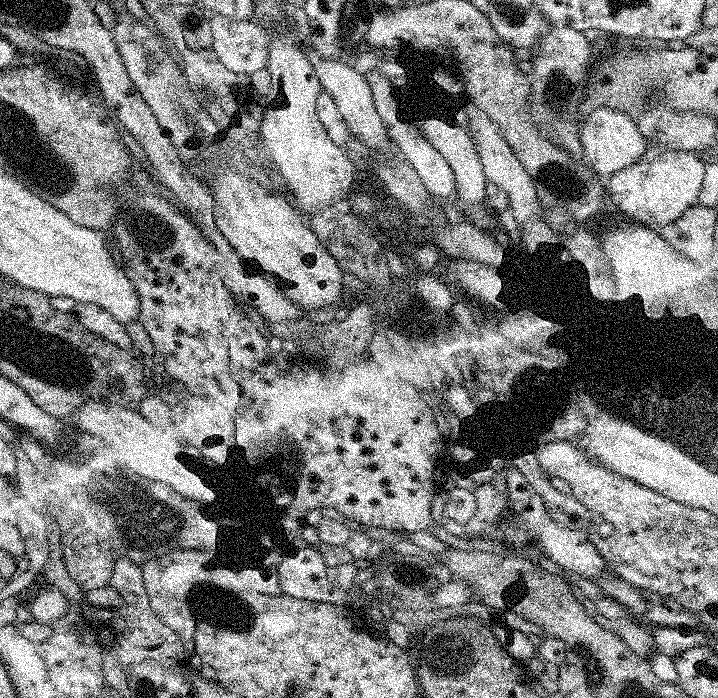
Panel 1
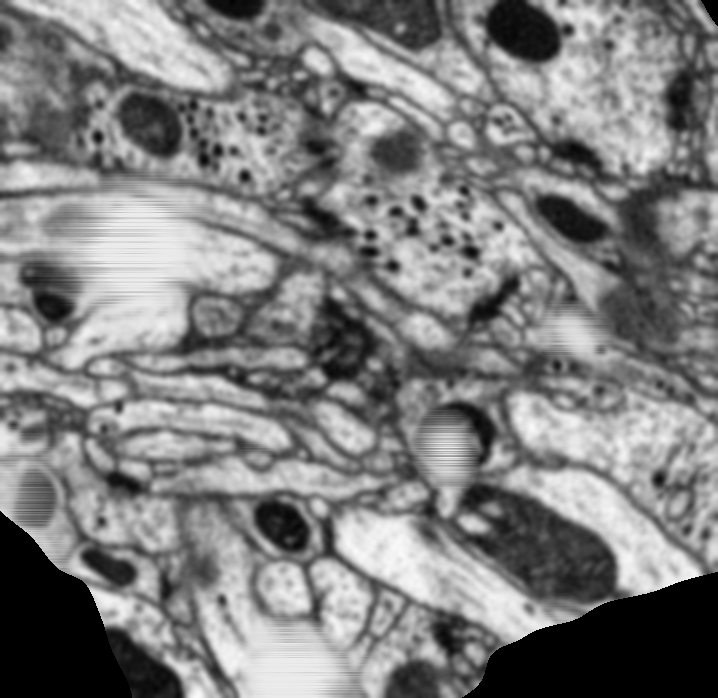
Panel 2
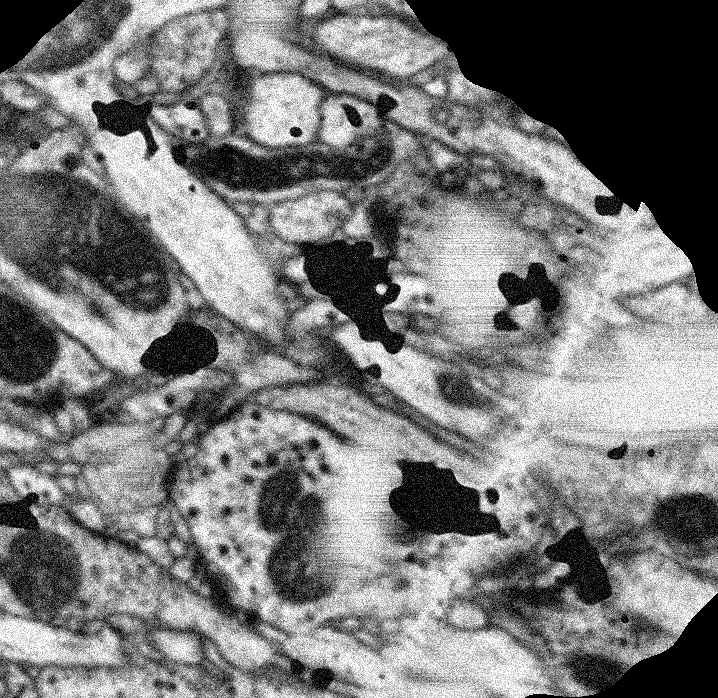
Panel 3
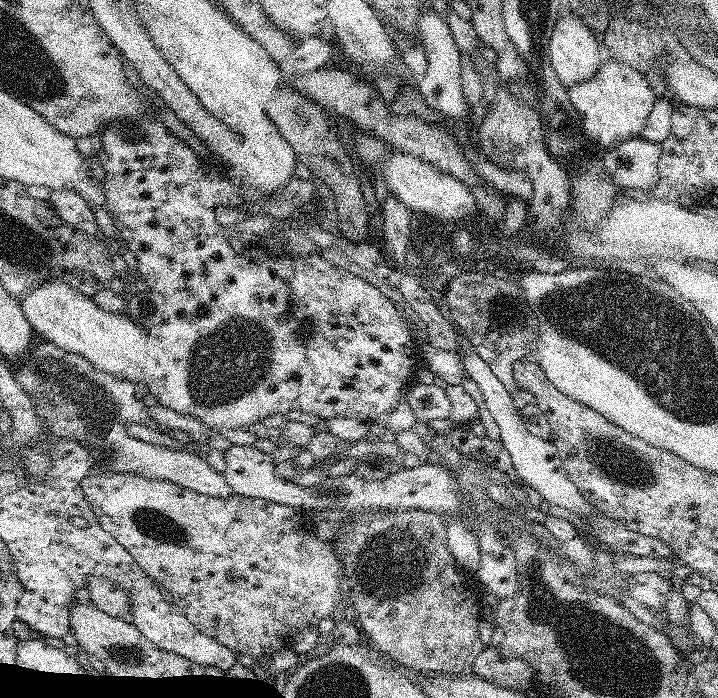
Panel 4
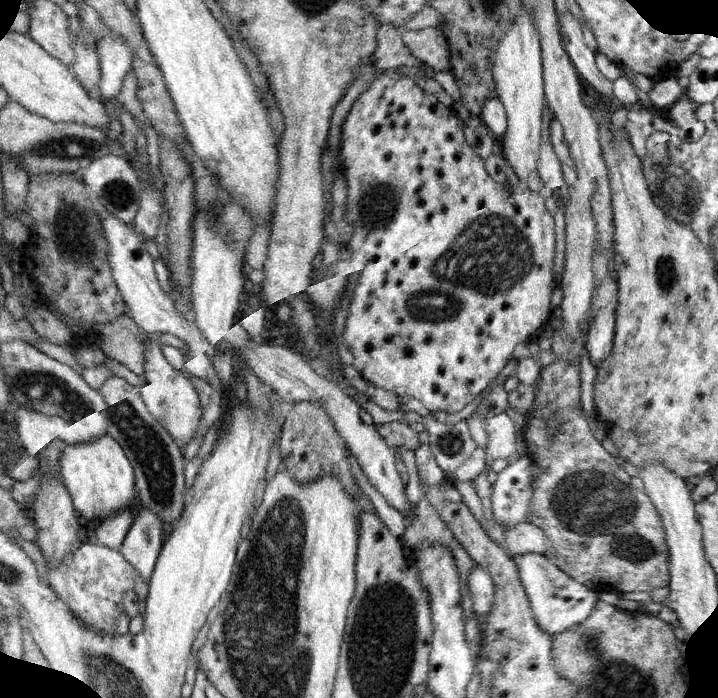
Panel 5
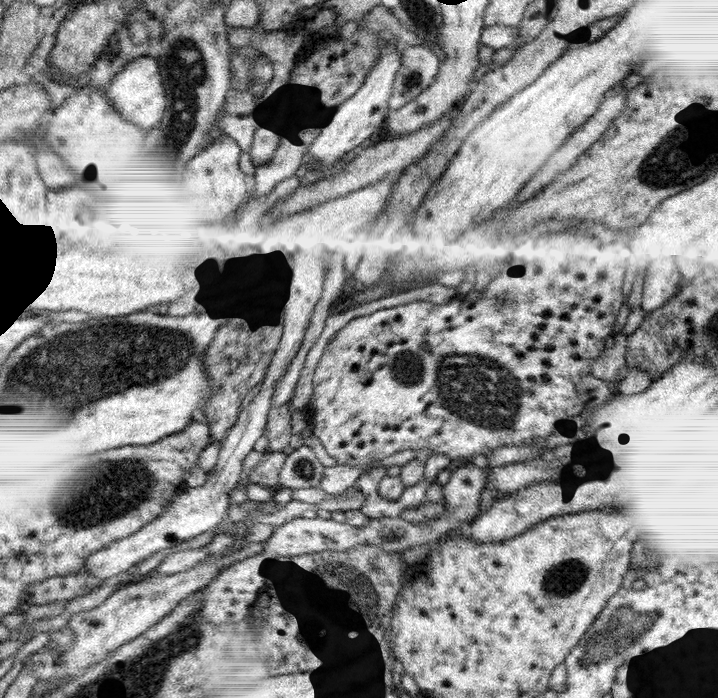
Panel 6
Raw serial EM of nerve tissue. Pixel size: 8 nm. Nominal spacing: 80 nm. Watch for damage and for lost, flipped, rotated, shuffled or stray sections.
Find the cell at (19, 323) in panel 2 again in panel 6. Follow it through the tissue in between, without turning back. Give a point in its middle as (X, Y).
(505, 6)

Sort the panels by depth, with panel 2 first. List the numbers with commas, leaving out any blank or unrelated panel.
2, 1, 4, 6, 5, 3

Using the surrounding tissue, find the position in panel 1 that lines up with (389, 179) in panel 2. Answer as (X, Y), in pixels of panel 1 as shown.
(291, 448)

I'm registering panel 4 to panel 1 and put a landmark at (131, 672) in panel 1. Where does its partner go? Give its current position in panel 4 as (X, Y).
(84, 575)

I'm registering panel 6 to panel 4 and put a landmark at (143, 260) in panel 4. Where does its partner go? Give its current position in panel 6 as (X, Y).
(593, 349)

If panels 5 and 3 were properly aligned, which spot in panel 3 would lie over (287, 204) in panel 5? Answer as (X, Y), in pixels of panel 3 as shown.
(437, 452)

